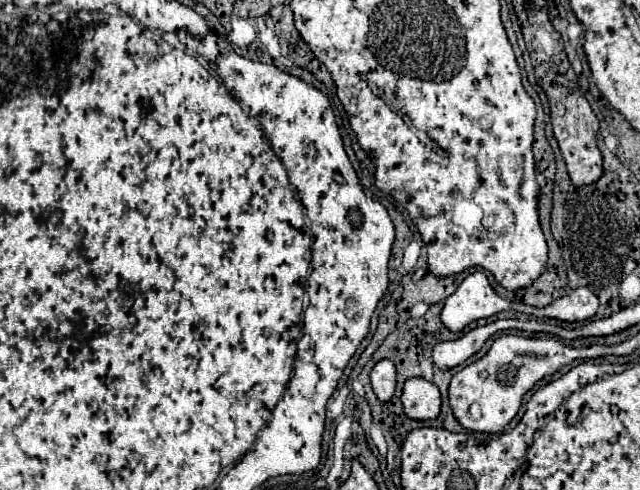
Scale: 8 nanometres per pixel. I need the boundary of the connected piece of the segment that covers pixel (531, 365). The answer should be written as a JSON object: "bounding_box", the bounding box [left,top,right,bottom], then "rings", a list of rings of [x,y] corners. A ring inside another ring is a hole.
{"bounding_box":[449,334,585,434],"rings":[[[507,334],[493,342],[489,352],[459,370],[449,384],[449,404],[457,422],[471,432],[499,434],[515,418],[523,396],[545,376],[555,374],[573,360],[583,360],[585,352],[553,338],[525,338]]]}

